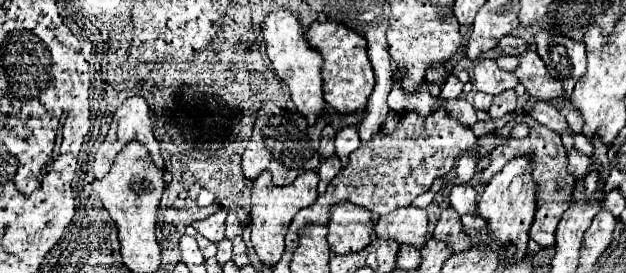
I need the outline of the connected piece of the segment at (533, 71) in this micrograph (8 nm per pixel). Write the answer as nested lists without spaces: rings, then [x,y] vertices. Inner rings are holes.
[[[526,50],[518,58],[520,58],[520,66],[516,68],[514,74],[516,74],[516,78],[520,78],[520,84],[526,86],[526,92],[532,98],[544,100],[552,106],[556,106],[554,104],[556,98],[562,98],[562,100],[568,98],[562,84],[548,74],[542,58],[534,50]]]

